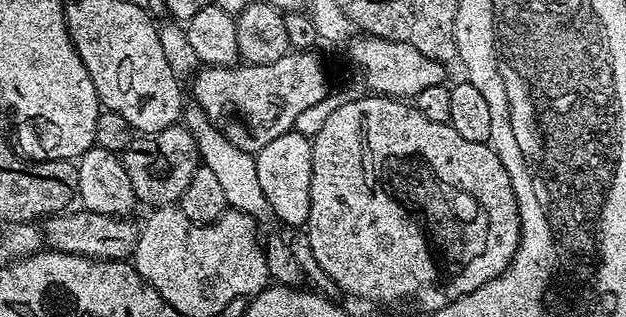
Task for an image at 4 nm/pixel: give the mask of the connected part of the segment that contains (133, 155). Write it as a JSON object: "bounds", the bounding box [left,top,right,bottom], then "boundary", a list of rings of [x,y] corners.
{"bounds":[123,123,202,206],"boundary":[[[180,123],[164,128],[162,132],[138,135],[123,154],[123,163],[131,178],[131,190],[135,190],[142,205],[148,206],[176,205],[183,190],[191,186],[195,170],[202,167],[199,146],[189,129]]]}

